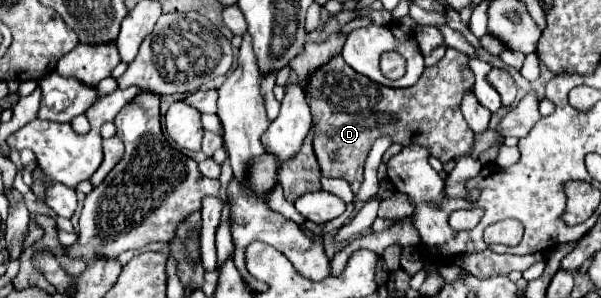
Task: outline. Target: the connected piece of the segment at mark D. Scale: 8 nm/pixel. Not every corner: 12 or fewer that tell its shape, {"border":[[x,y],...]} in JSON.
{"border":[[449,47],[407,89],[341,55],[303,85],[325,177],[353,193],[373,141],[447,163],[475,137],[469,57]]}

